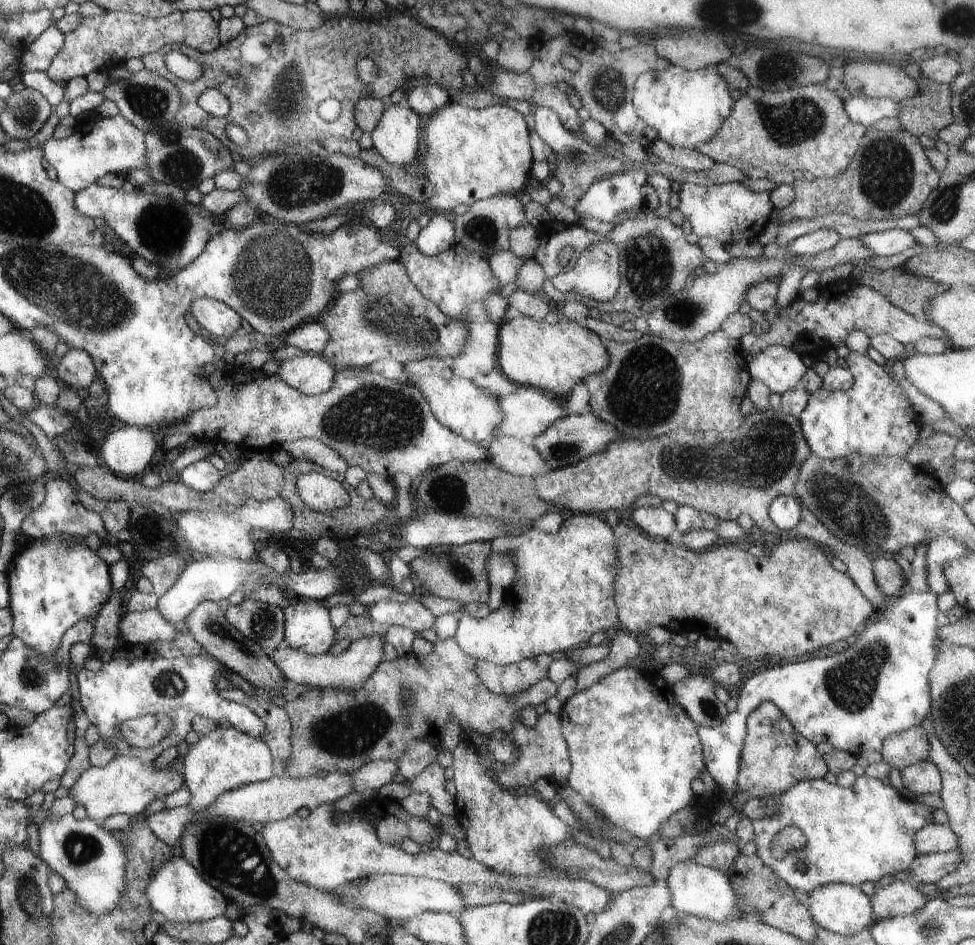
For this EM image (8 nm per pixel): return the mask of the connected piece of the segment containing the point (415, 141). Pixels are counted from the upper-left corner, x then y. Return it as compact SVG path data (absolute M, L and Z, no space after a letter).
M387 104L377 126L369 132L373 148L379 152L381 160L401 168L417 162L419 138L423 118L413 112L409 106Z

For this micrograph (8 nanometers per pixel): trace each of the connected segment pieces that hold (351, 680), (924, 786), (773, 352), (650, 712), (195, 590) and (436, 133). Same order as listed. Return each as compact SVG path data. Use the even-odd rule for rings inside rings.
M365 636L363 640L355 640L347 646L347 650L339 656L321 654L321 656L311 656L295 648L285 648L285 650L273 650L269 652L275 668L279 668L281 676L285 676L287 682L297 682L297 684L307 684L313 690L343 690L343 692L357 692L369 674L377 668L383 652L383 642L385 638L381 636Z
M923 760L901 768L903 788L911 790L915 796L933 794L941 790L941 774L931 760Z
M769 346L747 362L747 372L751 380L765 384L771 394L783 394L799 388L801 378L809 368L803 366L801 356L783 346Z
M619 668L587 690L573 694L557 716L561 718L561 732L571 762L571 772L565 784L573 788L583 802L597 810L607 824L645 840L657 834L659 826L665 824L669 816L695 800L689 782L705 770L705 756L697 736L697 724L685 714L683 706L677 704L673 688L655 672Z
M213 554L213 556L205 556L201 560L189 560L185 570L181 572L181 576L173 582L173 586L157 600L155 610L171 624L185 620L191 610L205 602L205 600L213 600L219 602L221 598L227 600L229 594L233 592L241 592L243 598L247 600L251 592L257 592L261 588L279 588L281 592L285 592L287 596L293 596L295 600L315 600L321 602L337 592L343 592L343 584L341 584L341 576L335 570L335 566L329 566L325 570L309 570L309 572L287 572L287 574L279 574L275 570L271 570L267 564L263 564L261 560L235 560L235 558L227 558L223 554Z
M447 102L423 126L423 176L433 184L435 194L419 206L419 212L443 214L459 204L473 206L493 196L519 196L531 176L529 130L523 116L507 106L473 110Z

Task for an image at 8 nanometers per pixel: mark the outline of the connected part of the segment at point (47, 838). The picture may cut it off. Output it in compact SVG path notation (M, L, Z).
M47 814L45 822L39 826L39 858L51 874L65 880L65 886L75 894L75 902L83 912L91 916L105 916L121 904L125 892L125 848L119 836L111 836L105 828L97 826L93 820L75 820L71 814L63 818L53 818Z

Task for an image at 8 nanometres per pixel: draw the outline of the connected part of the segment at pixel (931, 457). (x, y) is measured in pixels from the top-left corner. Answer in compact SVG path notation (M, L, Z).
M931 434L923 442L915 442L913 448L909 448L903 454L903 460L909 462L911 466L919 466L923 462L929 462L933 470L937 470L945 458L953 456L953 448L959 442L959 438L949 436L949 434Z

